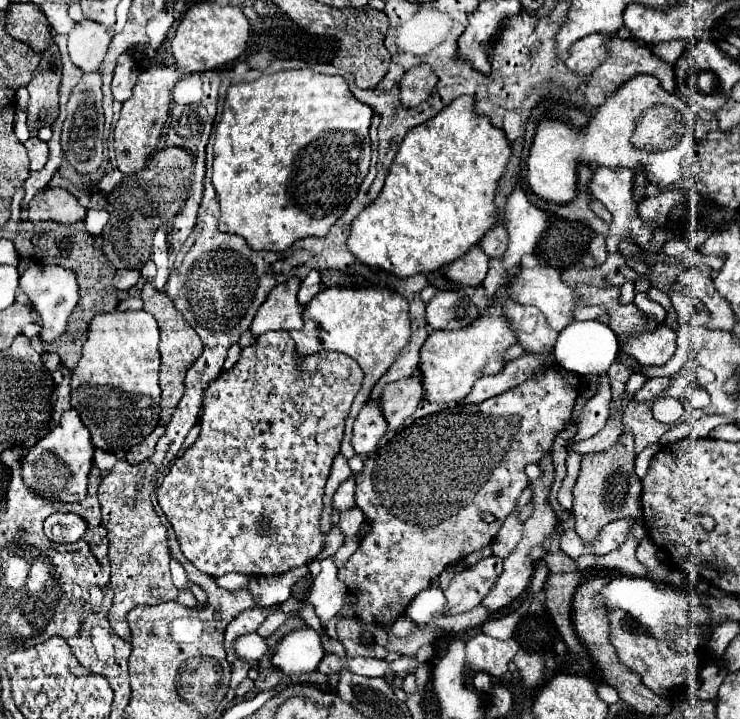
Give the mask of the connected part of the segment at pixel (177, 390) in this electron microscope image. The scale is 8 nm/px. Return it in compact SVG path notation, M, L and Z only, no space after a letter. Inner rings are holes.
M147 282L141 290L141 298L145 302L145 310L155 316L159 330L161 330L161 342L159 342L159 352L161 352L161 370L159 370L159 386L161 386L161 406L163 408L175 408L177 402L183 396L183 380L187 368L199 358L203 352L203 344L197 336L197 332L185 322L181 312L173 306L171 298L165 292L159 292L151 282Z

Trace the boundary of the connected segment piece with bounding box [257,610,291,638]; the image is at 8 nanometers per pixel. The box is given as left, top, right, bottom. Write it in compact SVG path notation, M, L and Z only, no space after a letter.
M275 610L275 612L271 612L271 614L265 618L265 622L257 628L257 632L267 638L267 636L271 636L289 616L291 616L291 614L283 614L281 610Z

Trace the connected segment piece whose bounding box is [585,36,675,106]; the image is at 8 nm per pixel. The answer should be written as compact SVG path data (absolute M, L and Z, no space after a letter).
M613 36L607 44L611 56L591 74L587 86L585 86L585 100L587 104L591 106L601 106L607 96L615 94L617 88L623 86L623 82L631 80L633 76L639 76L639 74L651 74L655 78L661 80L661 86L667 90L667 92L675 92L675 70L673 70L673 64L661 60L659 56L655 56L647 46L639 46L637 42L633 40L621 40L619 36Z

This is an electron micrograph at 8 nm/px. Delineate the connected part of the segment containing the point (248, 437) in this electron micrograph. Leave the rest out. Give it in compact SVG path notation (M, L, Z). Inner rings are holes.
M285 330L261 334L253 346L243 348L239 362L229 372L223 372L217 380L213 380L209 390L205 390L205 400L203 400L203 410L201 410L201 434L199 434L197 442L191 448L187 448L181 458L175 460L169 474L163 478L163 482L157 488L159 506L163 508L167 520L171 522L171 526L179 538L181 550L189 562L193 562L201 572L213 574L215 578L229 574L229 572L269 576L269 574L283 574L291 568L309 564L311 560L315 560L319 556L319 552L323 550L323 544L325 544L325 534L321 534L321 528L319 528L321 510L323 510L323 502L321 502L323 488L329 478L331 462L339 454L341 438L345 436L345 432L343 432L345 418L349 414L355 394L361 388L361 382L363 382L363 372L353 358L349 358L341 352L317 352L317 354L299 358L295 354L295 342L291 340L289 332L285 332ZM261 518L269 518L269 522L273 524L273 532L261 534L257 530L257 520L261 520Z

